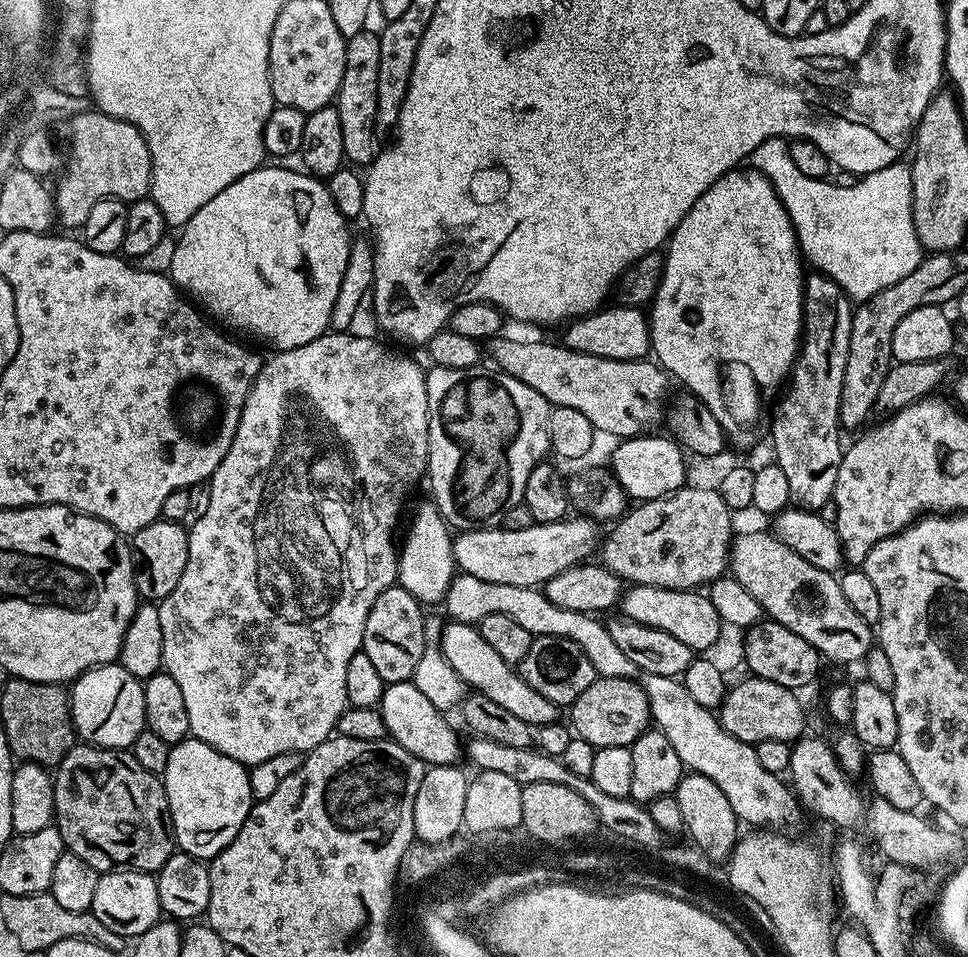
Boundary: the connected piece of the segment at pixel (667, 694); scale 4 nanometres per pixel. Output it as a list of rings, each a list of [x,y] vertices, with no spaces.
[[[456,574],[453,577],[442,604],[443,607],[448,607],[449,617],[452,620],[461,620],[467,624],[479,625],[480,620],[487,618],[489,614],[507,614],[509,618],[514,618],[514,622],[530,630],[534,638],[538,636],[570,638],[570,642],[582,646],[586,658],[590,658],[594,666],[597,677],[626,678],[627,680],[636,680],[638,677],[638,682],[644,687],[644,693],[648,699],[648,714],[651,723],[662,734],[666,734],[670,746],[674,746],[678,758],[682,758],[688,772],[697,772],[710,778],[710,782],[714,782],[714,786],[718,786],[718,790],[726,794],[726,798],[730,801],[730,810],[734,810],[737,821],[744,823],[745,820],[746,823],[752,824],[748,826],[755,826],[760,830],[788,830],[784,828],[792,828],[799,822],[802,805],[795,791],[785,781],[784,785],[780,781],[783,779],[777,773],[766,770],[760,765],[755,747],[734,738],[734,734],[726,731],[720,725],[717,713],[713,709],[698,706],[698,701],[690,695],[690,690],[686,690],[683,679],[641,672],[626,654],[622,654],[621,647],[614,642],[614,639],[610,638],[603,619],[597,618],[593,613],[582,612],[579,607],[574,610],[562,610],[562,606],[554,606],[554,602],[550,602],[550,598],[539,587],[506,586],[506,582],[486,582],[482,578],[463,574]]]

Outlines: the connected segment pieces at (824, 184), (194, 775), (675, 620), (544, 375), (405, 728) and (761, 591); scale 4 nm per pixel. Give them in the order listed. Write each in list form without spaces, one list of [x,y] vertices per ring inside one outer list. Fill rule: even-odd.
[[[772,136],[752,151],[750,164],[774,186],[796,231],[796,242],[803,259],[809,265],[812,263],[816,267],[813,269],[819,273],[830,277],[849,300],[859,302],[878,294],[878,290],[886,290],[886,286],[894,286],[894,282],[906,278],[906,274],[920,264],[922,249],[912,213],[912,169],[907,163],[897,162],[861,175],[854,186],[843,188],[828,178],[806,178],[806,174],[800,173],[790,158],[788,140],[782,136]]]
[[[189,738],[171,745],[162,779],[179,851],[208,862],[236,837],[254,803],[248,774],[245,765],[201,740]]]
[[[638,584],[629,587],[623,593],[618,608],[633,622],[645,624],[647,627],[661,628],[692,648],[693,653],[704,654],[708,647],[714,645],[722,621],[718,610],[714,610],[711,595],[704,593],[703,596],[702,593],[703,591],[700,590],[655,588]]]
[[[544,340],[487,341],[486,352],[492,355],[497,369],[507,376],[526,382],[530,390],[538,390],[549,405],[569,407],[589,418],[595,431],[615,438],[627,438],[647,433],[666,416],[669,403],[670,377],[655,359],[615,360],[598,358],[594,354],[582,354],[570,350],[563,343],[547,344]]]
[[[403,680],[397,684],[385,687],[378,705],[388,736],[395,740],[398,746],[410,750],[425,765],[456,764],[462,756],[462,740],[456,737],[454,729],[448,725],[448,720],[441,709],[430,702],[430,698],[422,695],[422,690],[411,680]]]
[[[768,531],[740,533],[729,549],[731,575],[760,604],[761,611],[794,634],[810,642],[823,659],[840,664],[859,663],[874,646],[874,630],[852,609],[842,593],[839,579],[799,557]]]

